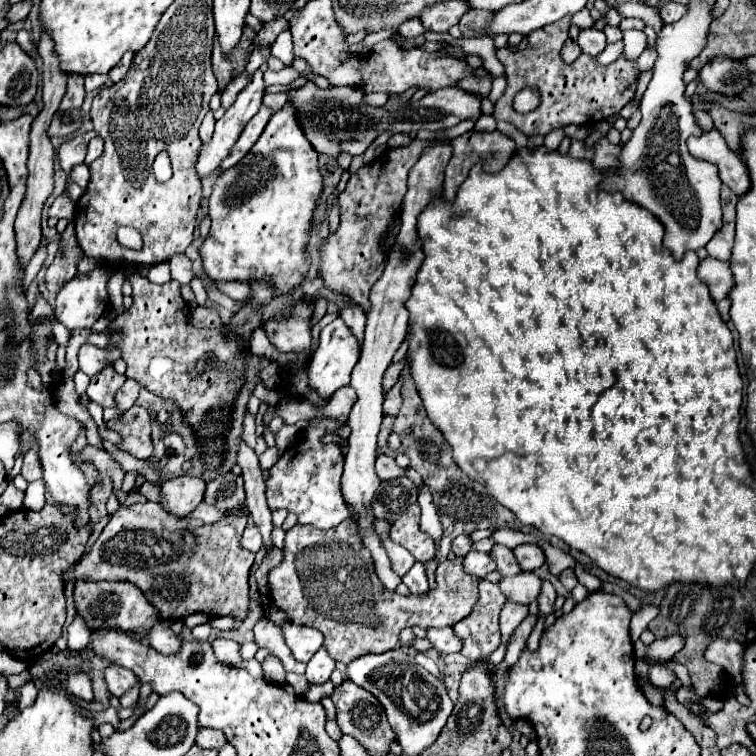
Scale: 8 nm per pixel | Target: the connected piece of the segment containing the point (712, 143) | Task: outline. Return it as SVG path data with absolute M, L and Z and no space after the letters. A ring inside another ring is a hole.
M716 129L704 131L700 137L690 137L686 145L694 157L714 163L720 171L722 183L728 185L736 195L748 191L750 187L748 169L744 167L742 159L726 145L724 137Z

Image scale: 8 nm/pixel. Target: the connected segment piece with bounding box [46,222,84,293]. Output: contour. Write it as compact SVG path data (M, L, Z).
M73 222L68 224L60 236L57 255L50 267L46 269L46 287L50 293L58 293L60 287L76 275L74 269L78 261L84 257L82 249L78 249Z

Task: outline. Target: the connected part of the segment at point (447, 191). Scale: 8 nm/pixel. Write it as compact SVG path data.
M468 131L456 139L450 139L450 145L452 145L452 157L450 157L450 163L446 167L446 179L444 179L444 193L442 193L442 199L452 203L454 197L456 197L456 189L460 187L460 183L464 181L464 177L468 175L468 171L476 165L476 163L482 163L482 171L488 171L488 173L498 173L500 169L504 169L504 165L510 161L514 149L516 149L516 143L500 133L500 131L492 131L492 133L486 133L486 131Z

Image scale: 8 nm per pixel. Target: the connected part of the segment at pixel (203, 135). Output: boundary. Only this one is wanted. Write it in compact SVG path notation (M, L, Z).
M210 111L210 113L204 117L204 121L202 121L202 127L200 127L200 139L202 139L204 143L206 143L206 141L212 137L214 123L216 123L216 119L214 119L214 111Z

